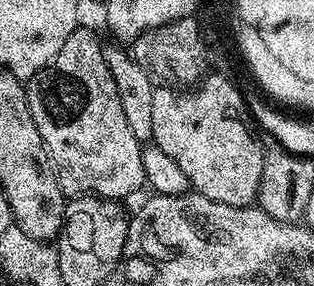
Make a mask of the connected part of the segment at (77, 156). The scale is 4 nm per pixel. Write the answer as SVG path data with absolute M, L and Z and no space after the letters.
M78 28L71 36L67 36L67 44L63 44L51 66L57 69L57 74L45 72L40 77L28 79L27 100L35 128L39 128L39 136L43 136L43 144L49 150L59 188L69 200L82 196L125 200L128 194L146 185L141 159L142 143L137 141L135 132L131 132L127 116L123 116L123 104L119 101L119 92L115 92L111 68L107 68L103 42L91 31Z

